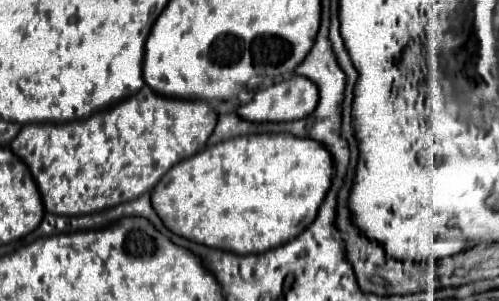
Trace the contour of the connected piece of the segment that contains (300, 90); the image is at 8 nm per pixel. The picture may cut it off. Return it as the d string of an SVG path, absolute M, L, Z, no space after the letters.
M295 76L295 78L289 78L289 80L283 80L283 82L277 82L265 90L259 90L255 92L253 100L243 104L237 114L243 118L243 120L249 120L249 122L285 122L285 120L299 120L299 118L305 118L309 116L315 106L319 102L319 90L317 86L309 80L309 78L301 78L301 76Z

